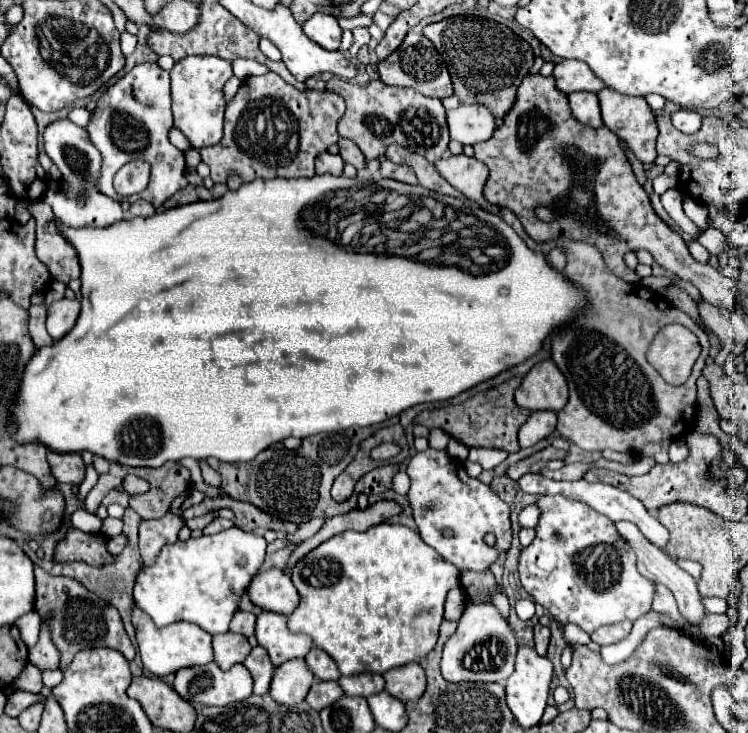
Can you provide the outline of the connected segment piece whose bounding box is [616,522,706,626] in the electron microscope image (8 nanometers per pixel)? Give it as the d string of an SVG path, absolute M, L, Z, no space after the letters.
M616 522L616 528L618 528L618 532L620 532L626 540L630 540L630 546L634 546L634 552L636 552L636 556L638 556L638 570L640 570L640 574L646 576L646 578L652 580L652 582L660 582L660 584L668 586L668 588L672 590L672 594L676 596L676 602L678 602L678 608L682 610L682 616L684 616L690 624L698 626L698 622L702 620L702 616L704 616L706 612L704 612L704 606L702 606L702 602L700 602L700 594L698 594L696 580L690 578L690 574L686 574L674 560L670 560L664 552L660 552L652 542L648 542L648 540L644 538L644 534L638 530L638 526L634 526L632 522Z

